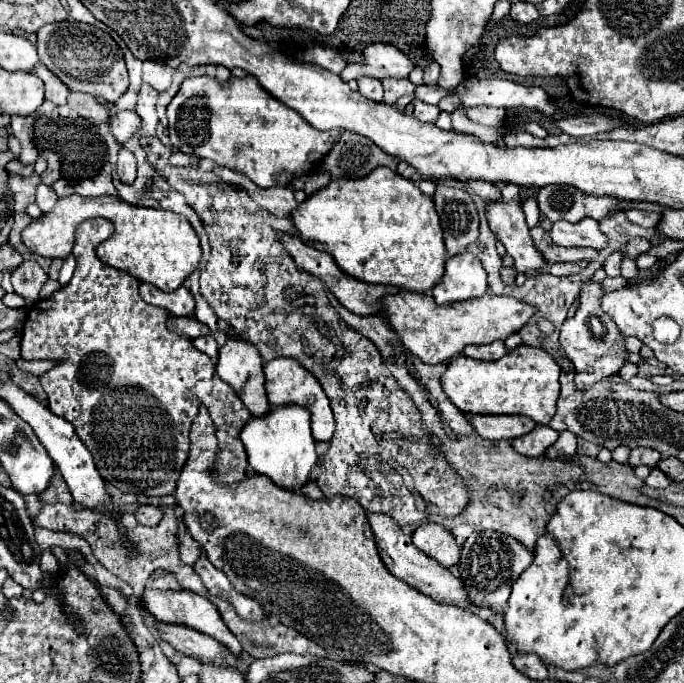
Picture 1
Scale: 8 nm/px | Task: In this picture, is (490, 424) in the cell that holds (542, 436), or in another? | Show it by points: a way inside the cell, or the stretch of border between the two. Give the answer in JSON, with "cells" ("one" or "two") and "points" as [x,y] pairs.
{"cells":"two","points":[[511,442],[513,439],[516,439],[517,437],[525,436],[527,435],[527,433],[532,433],[538,427],[538,425]]}

